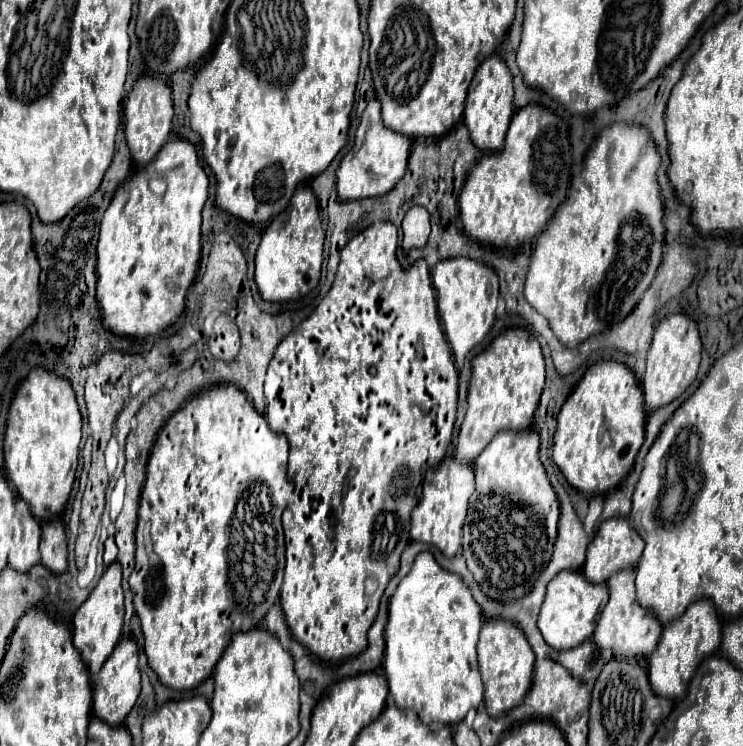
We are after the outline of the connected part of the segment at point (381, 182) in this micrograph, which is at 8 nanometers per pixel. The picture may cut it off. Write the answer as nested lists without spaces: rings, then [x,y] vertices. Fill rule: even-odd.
[[[378,100],[368,102],[366,110],[362,112],[360,126],[356,130],[354,148],[342,158],[342,162],[340,162],[338,170],[336,170],[338,200],[342,200],[342,202],[346,202],[346,200],[362,200],[362,198],[384,196],[386,192],[390,192],[406,172],[410,144],[412,144],[410,138],[406,138],[406,136],[402,136],[402,134],[394,132],[394,130],[388,130],[382,124]]]

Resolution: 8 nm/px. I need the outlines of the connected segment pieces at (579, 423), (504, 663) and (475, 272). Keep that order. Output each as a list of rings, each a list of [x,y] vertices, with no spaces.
[[[598,362],[580,380],[558,414],[554,462],[564,478],[584,494],[604,494],[620,486],[644,444],[644,396],[634,374],[618,362]]]
[[[504,618],[486,620],[480,630],[478,642],[478,666],[484,682],[484,704],[490,716],[502,716],[516,708],[526,692],[532,686],[532,666],[534,666],[534,652],[522,636],[522,630]]]
[[[452,258],[442,260],[432,270],[432,282],[436,288],[438,312],[444,324],[446,338],[452,346],[452,354],[458,366],[464,364],[466,354],[488,334],[494,322],[496,302],[500,298],[498,276],[492,268],[470,258]]]

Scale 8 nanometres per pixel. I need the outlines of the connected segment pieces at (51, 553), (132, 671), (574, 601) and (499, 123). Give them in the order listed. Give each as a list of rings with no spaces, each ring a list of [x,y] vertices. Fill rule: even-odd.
[[[56,522],[42,524],[42,542],[40,542],[42,564],[52,574],[62,574],[68,570],[68,550],[66,550],[66,532],[64,526]]]
[[[126,638],[114,648],[110,658],[102,666],[102,670],[94,676],[92,688],[94,688],[94,696],[92,696],[94,714],[100,720],[104,720],[106,724],[110,724],[110,726],[122,726],[126,716],[128,716],[128,712],[136,704],[138,694],[140,694],[140,668],[138,668],[138,646],[136,646],[136,640]]]
[[[562,570],[554,580],[548,584],[546,600],[542,604],[540,616],[538,616],[538,628],[544,636],[544,640],[556,648],[556,650],[568,650],[584,640],[592,638],[596,620],[600,610],[604,608],[608,600],[608,588],[606,584],[594,584],[582,576],[578,570]]]
[[[498,54],[488,56],[480,68],[476,70],[476,76],[468,88],[466,98],[466,110],[464,110],[464,124],[470,130],[470,138],[474,140],[474,146],[482,152],[500,152],[504,144],[504,136],[508,130],[508,124],[514,116],[514,86],[512,86],[512,74],[504,60]]]

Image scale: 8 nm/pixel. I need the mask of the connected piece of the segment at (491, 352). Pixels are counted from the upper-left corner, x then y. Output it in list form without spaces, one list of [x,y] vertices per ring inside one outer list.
[[[510,328],[500,332],[494,342],[472,360],[468,410],[460,426],[454,458],[462,460],[462,464],[472,464],[496,432],[530,430],[544,388],[544,378],[546,368],[538,340],[522,328]]]

